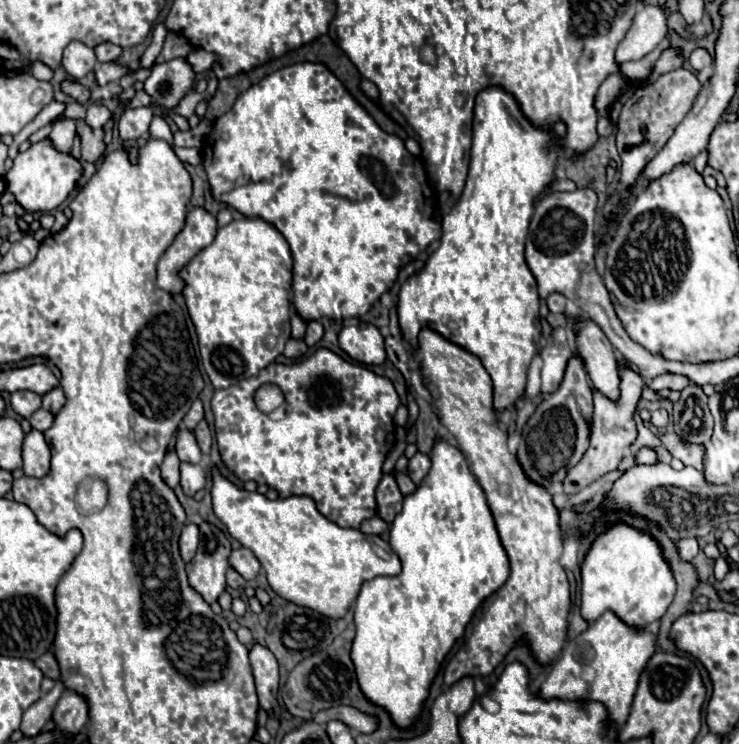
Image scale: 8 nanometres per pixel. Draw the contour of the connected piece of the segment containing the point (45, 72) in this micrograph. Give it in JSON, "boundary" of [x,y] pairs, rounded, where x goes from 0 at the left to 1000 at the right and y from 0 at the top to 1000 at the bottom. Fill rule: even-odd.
{"boundary":[[[41,82],[41,101],[46,101],[54,109],[68,109],[70,106],[70,93],[54,82]]]}

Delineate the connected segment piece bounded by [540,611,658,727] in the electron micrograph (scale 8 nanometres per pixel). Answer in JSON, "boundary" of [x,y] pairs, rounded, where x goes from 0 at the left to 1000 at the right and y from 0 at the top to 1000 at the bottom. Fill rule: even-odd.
{"boundary":[[[831,821],[815,824],[801,840],[788,848],[779,859],[771,859],[766,872],[758,878],[755,888],[747,897],[747,905],[731,923],[731,937],[736,940],[801,940],[820,948],[825,969],[839,977],[847,972],[853,948],[863,923],[863,913],[877,886],[888,875],[890,851],[877,843],[861,845],[847,840],[834,829]],[[790,902],[804,902],[801,915],[790,910]]]}

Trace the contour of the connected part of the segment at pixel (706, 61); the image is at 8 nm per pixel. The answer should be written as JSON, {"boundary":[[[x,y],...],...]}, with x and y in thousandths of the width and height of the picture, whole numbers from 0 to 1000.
{"boundary":[[[942,66],[936,74],[934,74],[934,87],[939,95],[950,95],[953,90],[958,90],[963,85],[961,74],[955,66]]]}

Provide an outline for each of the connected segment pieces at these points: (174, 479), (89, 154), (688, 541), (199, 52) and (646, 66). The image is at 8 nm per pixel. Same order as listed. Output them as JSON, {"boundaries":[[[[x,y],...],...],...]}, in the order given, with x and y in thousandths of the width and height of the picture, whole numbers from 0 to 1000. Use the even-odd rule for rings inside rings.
{"boundaries":[[[[227,603],[225,606],[225,614],[222,614],[222,620],[219,620],[219,625],[217,625],[217,630],[219,630],[219,644],[227,649],[227,655],[238,655],[241,652],[241,647],[244,647],[244,633],[241,633],[241,628],[244,628],[244,617],[238,614],[238,606],[235,603]]],[[[103,160],[103,176],[106,176],[106,184],[108,184],[111,214],[116,214],[122,219],[133,216],[141,208],[141,203],[143,203],[143,195],[138,190],[141,176],[119,171],[111,160]]],[[[926,723],[915,728],[920,749],[927,754],[935,754],[947,741],[943,723]]],[[[260,66],[252,79],[254,79],[254,85],[260,85],[260,90],[263,90],[265,98],[281,95],[281,93],[295,82],[292,74],[287,74],[287,71],[276,69],[276,66]]],[[[900,50],[889,65],[865,82],[846,83],[839,89],[840,97],[855,110],[867,110],[876,106],[894,71],[907,62],[908,54]]]]}

